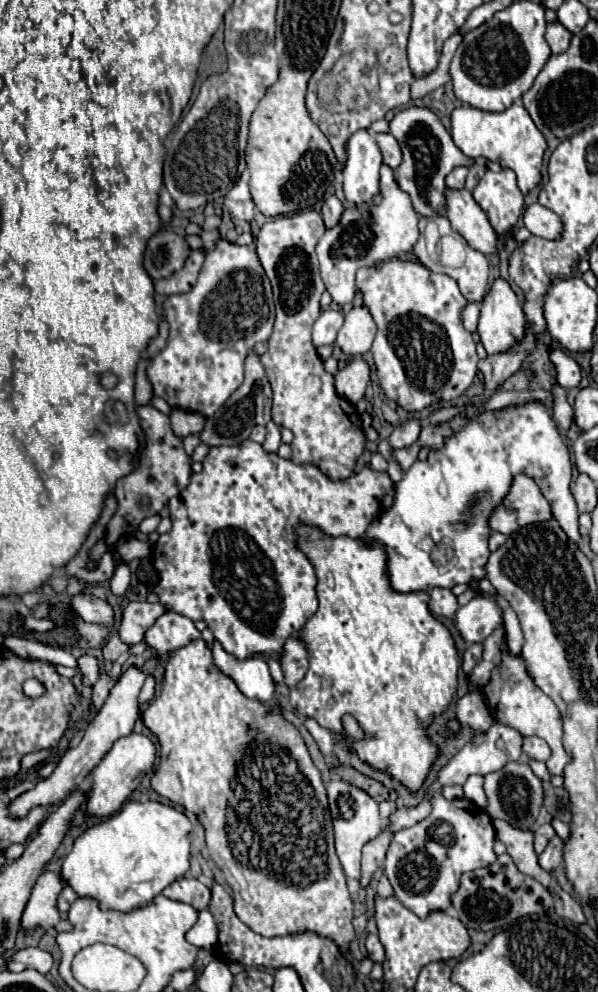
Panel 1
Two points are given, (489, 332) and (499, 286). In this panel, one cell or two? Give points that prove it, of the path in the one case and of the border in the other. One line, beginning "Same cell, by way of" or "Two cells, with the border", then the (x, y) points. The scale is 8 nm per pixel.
Same cell, by way of (495, 319)

